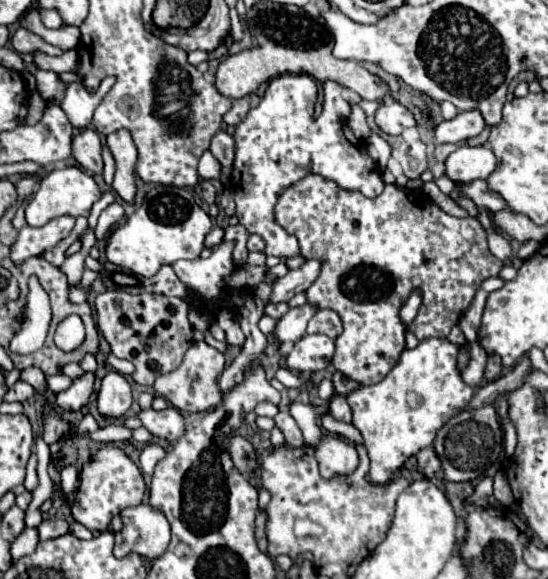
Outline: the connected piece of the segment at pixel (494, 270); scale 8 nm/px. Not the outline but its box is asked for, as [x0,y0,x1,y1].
[274,174,504,386]

